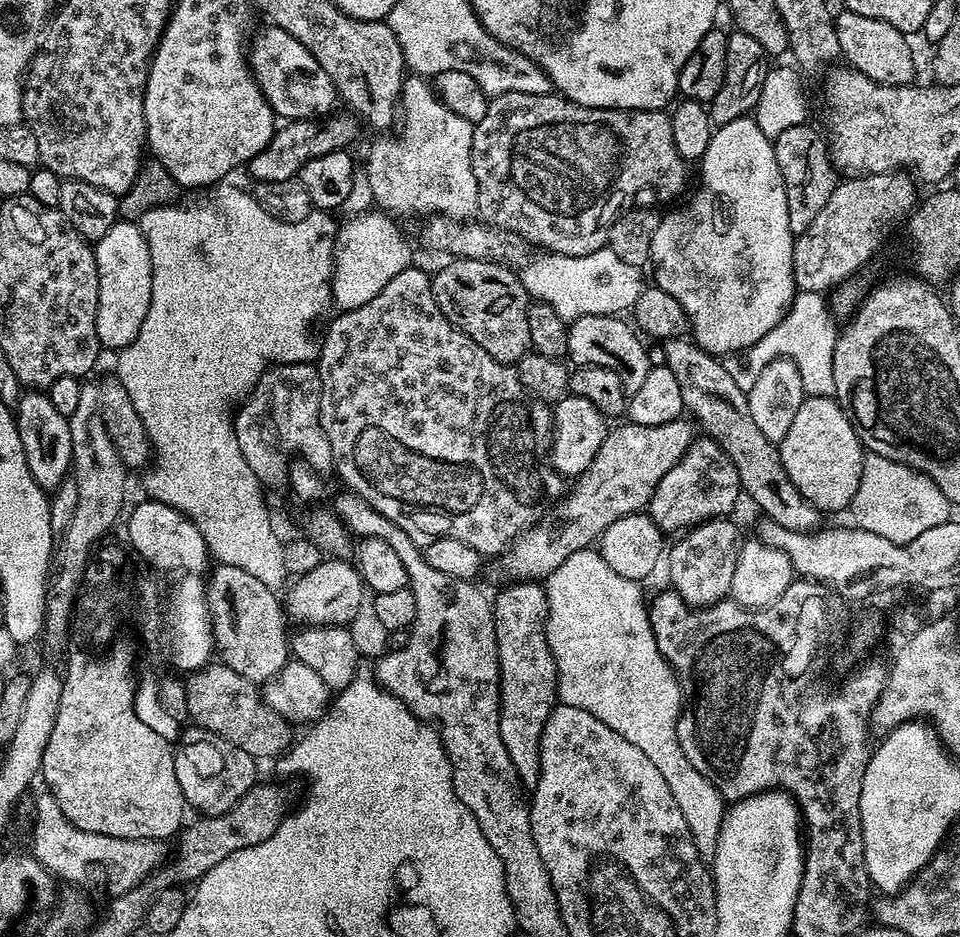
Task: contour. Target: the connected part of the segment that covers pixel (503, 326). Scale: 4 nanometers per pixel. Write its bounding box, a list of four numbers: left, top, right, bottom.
[431,258,531,365]

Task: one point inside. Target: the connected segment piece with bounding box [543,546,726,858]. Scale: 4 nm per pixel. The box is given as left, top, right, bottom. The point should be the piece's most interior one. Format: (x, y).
(608, 662)

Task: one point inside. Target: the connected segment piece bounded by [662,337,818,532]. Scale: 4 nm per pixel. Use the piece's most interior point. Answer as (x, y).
(709, 392)

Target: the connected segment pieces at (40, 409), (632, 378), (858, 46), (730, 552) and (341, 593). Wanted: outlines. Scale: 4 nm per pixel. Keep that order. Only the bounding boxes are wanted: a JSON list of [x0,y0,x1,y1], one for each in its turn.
[[14,390,72,490],[567,315,653,394],[834,11,917,84],[666,518,742,608],[286,558,366,626]]

